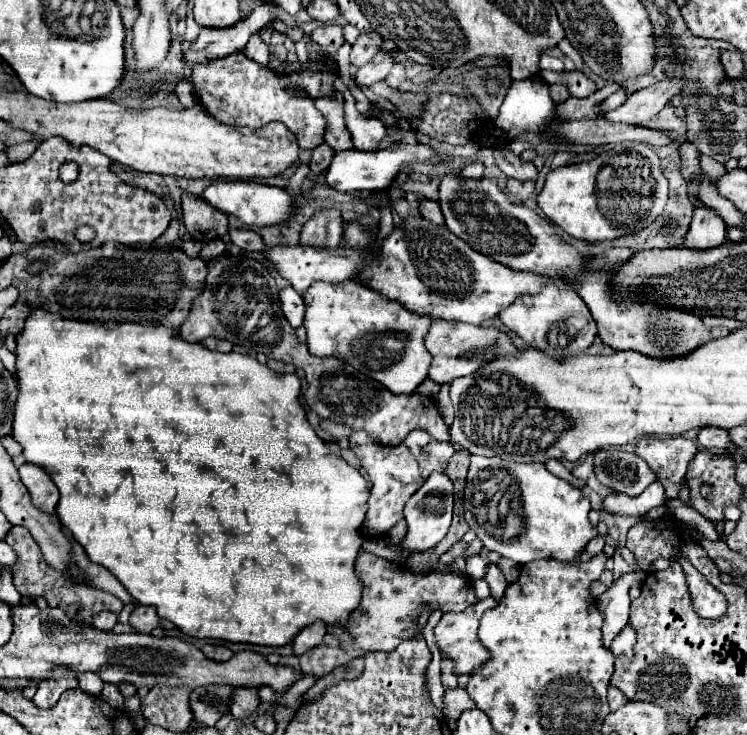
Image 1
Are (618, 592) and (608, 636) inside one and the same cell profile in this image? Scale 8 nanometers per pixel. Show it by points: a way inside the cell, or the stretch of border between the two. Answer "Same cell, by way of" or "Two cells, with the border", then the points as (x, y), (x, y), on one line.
Same cell, by way of (612, 625)

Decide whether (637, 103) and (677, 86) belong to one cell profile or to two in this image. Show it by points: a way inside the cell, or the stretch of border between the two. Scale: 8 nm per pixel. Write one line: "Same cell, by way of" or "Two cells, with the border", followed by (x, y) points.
Same cell, by way of (657, 94)

